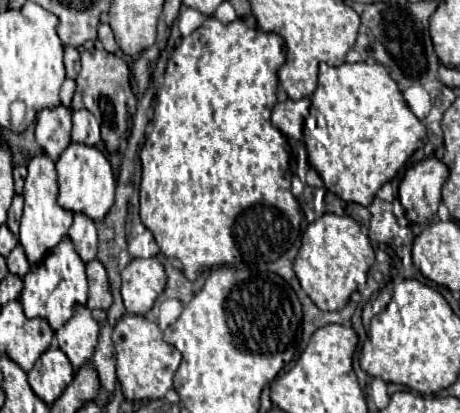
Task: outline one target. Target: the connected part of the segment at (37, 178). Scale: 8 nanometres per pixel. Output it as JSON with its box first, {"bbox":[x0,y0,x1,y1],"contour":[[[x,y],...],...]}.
{"bbox":[19,151,73,263],"contour":[[[39,151],[27,165],[29,175],[25,177],[25,209],[23,209],[23,217],[21,217],[21,233],[19,233],[19,243],[25,249],[25,255],[29,259],[29,263],[39,263],[49,249],[53,249],[69,231],[71,223],[73,223],[73,213],[69,209],[63,209],[57,203],[57,171],[55,171],[55,163],[51,161],[51,157],[47,157],[47,153]]]}

